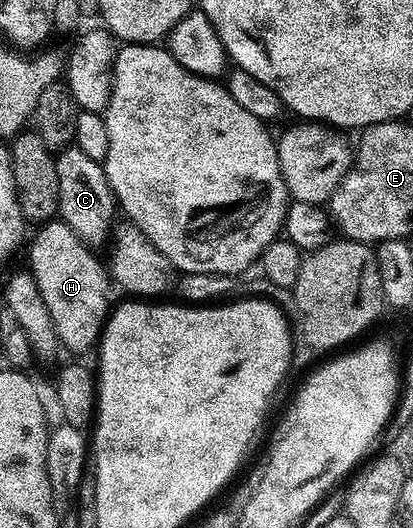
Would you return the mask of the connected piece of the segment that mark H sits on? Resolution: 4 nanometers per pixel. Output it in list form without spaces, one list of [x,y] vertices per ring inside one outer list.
[[[46,221],[35,231],[38,232],[34,240],[33,235],[29,240],[28,269],[34,275],[36,289],[40,289],[40,297],[44,297],[44,305],[48,305],[59,344],[70,351],[86,351],[90,346],[93,348],[99,342],[112,307],[112,302],[106,296],[112,288],[107,268],[67,223]]]

